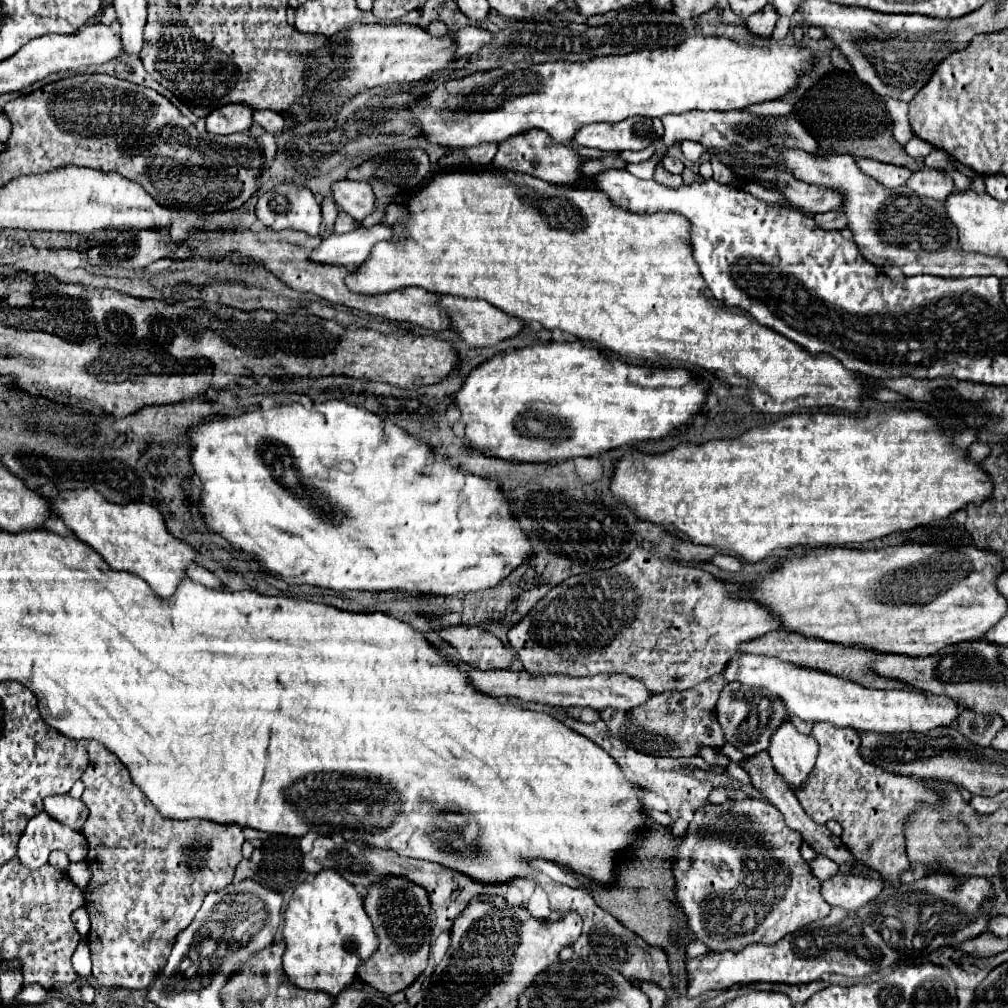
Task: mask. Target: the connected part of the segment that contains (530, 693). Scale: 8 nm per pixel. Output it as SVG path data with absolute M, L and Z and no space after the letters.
M469 669L467 671L469 683L497 699L499 703L509 703L511 699L519 701L535 701L535 703L547 703L547 705L557 705L557 707L591 707L591 709L605 709L613 707L619 711L629 711L639 705L643 705L649 697L651 691L645 687L643 681L627 675L627 673L599 673L593 677L565 677L565 675L533 675L529 671L515 671L515 669Z

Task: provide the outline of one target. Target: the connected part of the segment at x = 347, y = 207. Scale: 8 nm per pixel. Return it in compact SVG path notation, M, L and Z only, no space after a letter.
M343 179L333 185L333 197L335 203L341 207L341 211L349 213L357 221L363 221L367 215L375 211L375 193L371 185Z

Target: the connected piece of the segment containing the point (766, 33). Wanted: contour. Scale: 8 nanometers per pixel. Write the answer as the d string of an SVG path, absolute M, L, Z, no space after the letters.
M765 5L763 11L751 15L747 19L747 29L757 35L757 37L763 37L763 39L769 39L771 33L773 33L773 27L775 27L775 21L779 19L777 11L773 9L773 5Z

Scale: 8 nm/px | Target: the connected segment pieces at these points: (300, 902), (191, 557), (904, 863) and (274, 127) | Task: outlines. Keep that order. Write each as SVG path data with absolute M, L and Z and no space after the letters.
M323 869L315 875L315 883L301 883L285 909L283 923L283 969L289 983L299 989L327 991L337 995L357 975L357 967L377 949L371 919L363 909L361 895L337 871Z
M87 487L59 493L51 499L51 509L83 543L91 545L111 569L135 573L147 581L159 597L171 597L177 585L187 577L187 567L195 563L197 551L167 531L163 515L153 505L117 505L107 501L93 487Z
M815 723L813 727L813 737L819 743L819 755L813 771L807 775L807 779L801 783L801 787L795 789L795 795L803 807L803 811L817 823L823 825L827 821L837 821L843 827L841 841L851 849L853 857L875 869L885 881L889 883L901 883L901 875L907 871L909 861L905 855L905 827L907 819L913 811L917 811L923 805L931 807L943 807L943 797L919 783L911 775L893 775L887 773L883 767L873 765L871 761L863 759L861 755L861 735L847 727L847 729L837 729L829 723Z
M255 111L253 121L259 123L265 131L273 131L273 133L281 131L283 123L285 123L283 117L279 113L273 113L273 111Z

